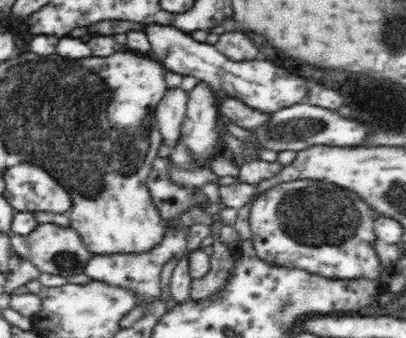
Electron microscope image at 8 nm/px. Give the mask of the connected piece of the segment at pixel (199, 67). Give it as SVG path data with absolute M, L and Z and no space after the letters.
M157 23L143 24L143 32L151 43L151 56L164 66L181 76L195 76L199 81L211 86L213 92L221 90L231 98L243 101L247 106L265 113L301 103L307 96L307 80L301 76L293 76L287 70L267 62L267 60L245 59L235 61L217 50L215 45L195 41L191 34L181 32L178 27L163 26Z

